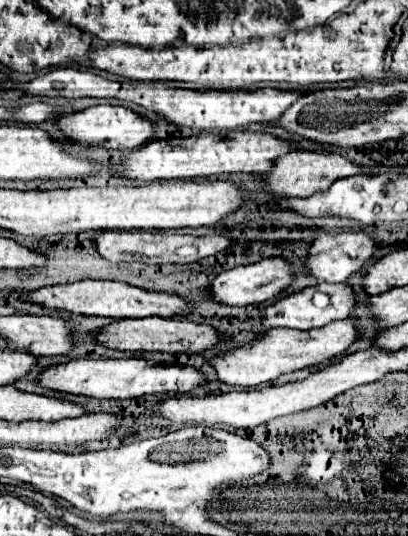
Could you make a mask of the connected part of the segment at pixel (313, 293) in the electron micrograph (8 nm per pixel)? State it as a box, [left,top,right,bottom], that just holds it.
[260,282,356,330]

